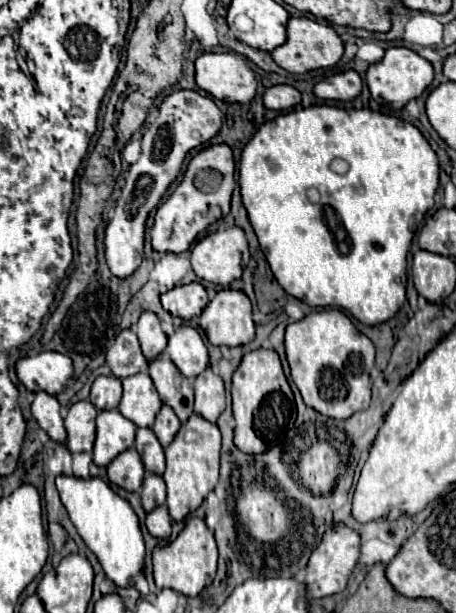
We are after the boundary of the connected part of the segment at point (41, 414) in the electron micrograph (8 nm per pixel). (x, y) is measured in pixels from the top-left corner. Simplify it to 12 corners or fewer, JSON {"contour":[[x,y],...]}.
{"contour":[[36,393],[32,417],[54,441],[66,441],[56,397]]}

